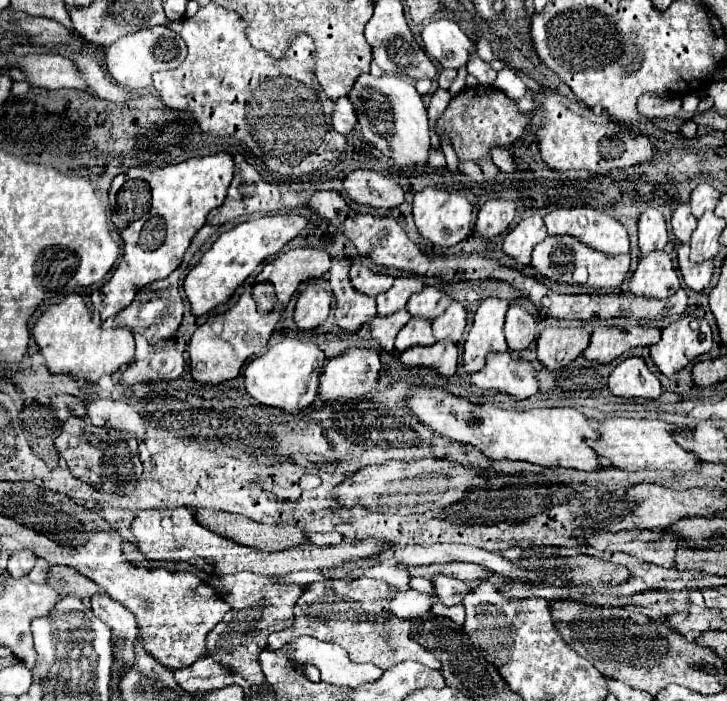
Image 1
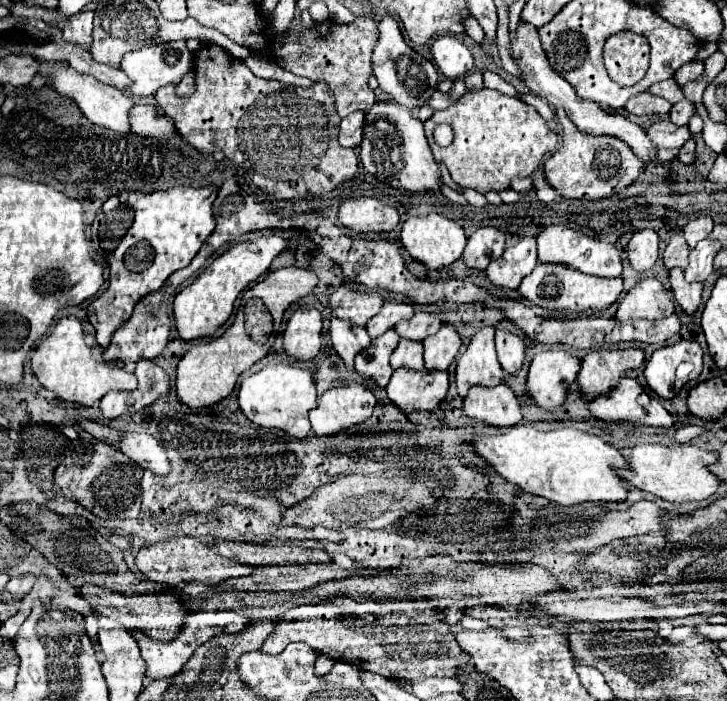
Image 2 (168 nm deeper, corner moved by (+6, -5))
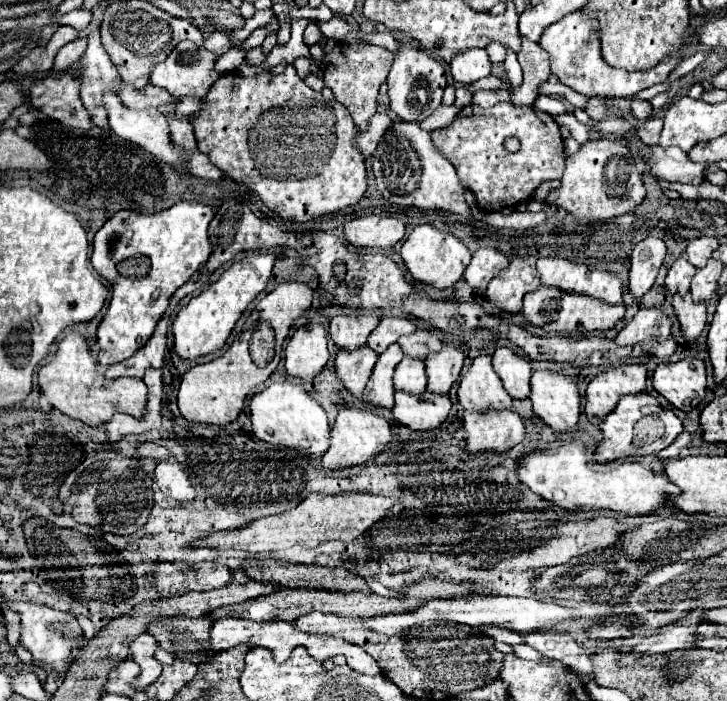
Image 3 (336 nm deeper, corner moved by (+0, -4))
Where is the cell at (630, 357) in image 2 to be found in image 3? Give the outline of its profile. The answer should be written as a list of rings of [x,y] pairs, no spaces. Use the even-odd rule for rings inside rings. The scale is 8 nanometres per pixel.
[[[620,365],[598,375],[586,391],[586,417],[592,425],[612,413],[622,395],[640,395],[646,389],[646,365]]]

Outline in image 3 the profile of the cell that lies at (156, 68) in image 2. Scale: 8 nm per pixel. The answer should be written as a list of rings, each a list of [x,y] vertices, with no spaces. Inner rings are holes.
[[[182,41],[178,43],[178,47],[168,55],[168,59],[160,65],[156,65],[150,73],[150,81],[162,89],[166,89],[168,93],[172,93],[174,97],[200,97],[204,99],[210,91],[210,87],[222,77],[216,69],[214,63],[218,61],[220,55],[198,47],[192,41]]]

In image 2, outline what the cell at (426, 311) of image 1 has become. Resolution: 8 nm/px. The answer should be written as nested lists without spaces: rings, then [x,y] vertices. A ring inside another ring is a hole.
[[[414,312],[412,318],[408,320],[402,320],[400,324],[396,324],[396,332],[402,336],[402,338],[408,338],[408,340],[424,340],[426,336],[430,334],[436,334],[438,328],[442,326],[442,320],[438,314],[434,312]]]

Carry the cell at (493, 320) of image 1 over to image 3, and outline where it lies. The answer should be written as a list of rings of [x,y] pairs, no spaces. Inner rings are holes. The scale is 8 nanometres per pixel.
[[[490,355],[474,359],[470,371],[464,375],[458,387],[458,401],[466,411],[484,413],[488,409],[510,409],[512,399],[502,387],[500,377],[492,369]]]

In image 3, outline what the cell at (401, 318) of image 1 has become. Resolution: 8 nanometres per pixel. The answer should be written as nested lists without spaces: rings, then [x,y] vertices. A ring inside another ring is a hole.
[[[398,345],[388,347],[380,357],[374,367],[374,373],[370,377],[370,383],[366,385],[364,391],[364,401],[372,403],[376,407],[394,407],[394,387],[392,387],[392,375],[396,365],[402,359],[402,349]]]

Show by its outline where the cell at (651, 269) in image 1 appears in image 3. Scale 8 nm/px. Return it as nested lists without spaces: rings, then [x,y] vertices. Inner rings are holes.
[[[640,307],[636,317],[618,333],[614,339],[618,347],[634,347],[636,343],[644,341],[666,341],[670,337],[672,329],[672,317],[664,315],[660,309],[646,309]]]

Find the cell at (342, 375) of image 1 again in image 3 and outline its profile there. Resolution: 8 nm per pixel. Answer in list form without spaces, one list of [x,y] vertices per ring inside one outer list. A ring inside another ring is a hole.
[[[344,409],[336,417],[336,423],[330,431],[330,449],[322,455],[322,467],[324,469],[348,469],[354,465],[366,465],[378,453],[382,453],[386,445],[390,443],[392,443],[392,433],[384,417],[374,415],[370,411],[362,411],[362,409]]]

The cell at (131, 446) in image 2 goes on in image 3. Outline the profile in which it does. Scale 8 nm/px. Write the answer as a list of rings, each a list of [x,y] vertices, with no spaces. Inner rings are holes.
[[[164,459],[156,465],[156,485],[162,491],[164,499],[172,499],[178,503],[186,503],[186,501],[194,501],[196,493],[194,487],[188,479],[188,475],[182,471],[180,463],[176,459]]]

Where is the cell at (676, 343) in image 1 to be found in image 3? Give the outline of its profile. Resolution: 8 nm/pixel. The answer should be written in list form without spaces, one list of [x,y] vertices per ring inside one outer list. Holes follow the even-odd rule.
[[[700,359],[662,363],[652,377],[654,389],[676,409],[692,411],[706,397],[706,369]]]

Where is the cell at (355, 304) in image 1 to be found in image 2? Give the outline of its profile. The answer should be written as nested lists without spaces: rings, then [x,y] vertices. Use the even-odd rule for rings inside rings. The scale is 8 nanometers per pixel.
[[[338,316],[330,318],[330,338],[334,350],[346,362],[348,368],[354,366],[356,352],[360,352],[360,348],[366,348],[370,344],[370,334],[366,326],[356,326]]]

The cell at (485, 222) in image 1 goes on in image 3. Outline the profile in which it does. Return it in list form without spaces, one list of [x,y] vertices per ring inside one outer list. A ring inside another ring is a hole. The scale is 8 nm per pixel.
[[[480,249],[474,253],[470,267],[464,271],[464,281],[474,289],[476,295],[484,295],[486,285],[508,267],[506,255],[496,249]]]

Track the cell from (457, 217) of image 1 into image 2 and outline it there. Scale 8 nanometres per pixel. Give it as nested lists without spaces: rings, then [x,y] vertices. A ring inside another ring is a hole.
[[[430,212],[428,216],[408,218],[402,224],[400,242],[414,260],[426,264],[426,268],[430,268],[430,270],[438,270],[442,266],[452,264],[454,260],[458,260],[462,256],[462,250],[466,246],[466,234],[464,234],[464,228],[456,220],[450,220],[450,218],[444,218],[442,214]]]

